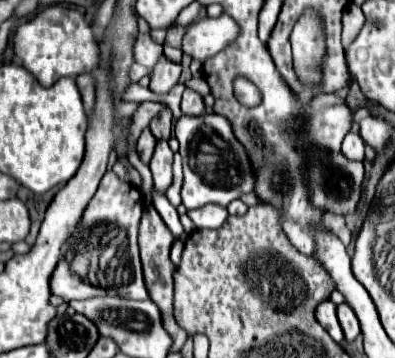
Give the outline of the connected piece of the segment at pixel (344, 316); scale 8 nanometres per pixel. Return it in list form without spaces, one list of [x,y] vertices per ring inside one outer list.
[[[347,303],[337,305],[337,319],[339,319],[339,325],[341,325],[343,333],[345,333],[345,341],[353,341],[361,333],[359,321],[357,321],[353,309]]]

